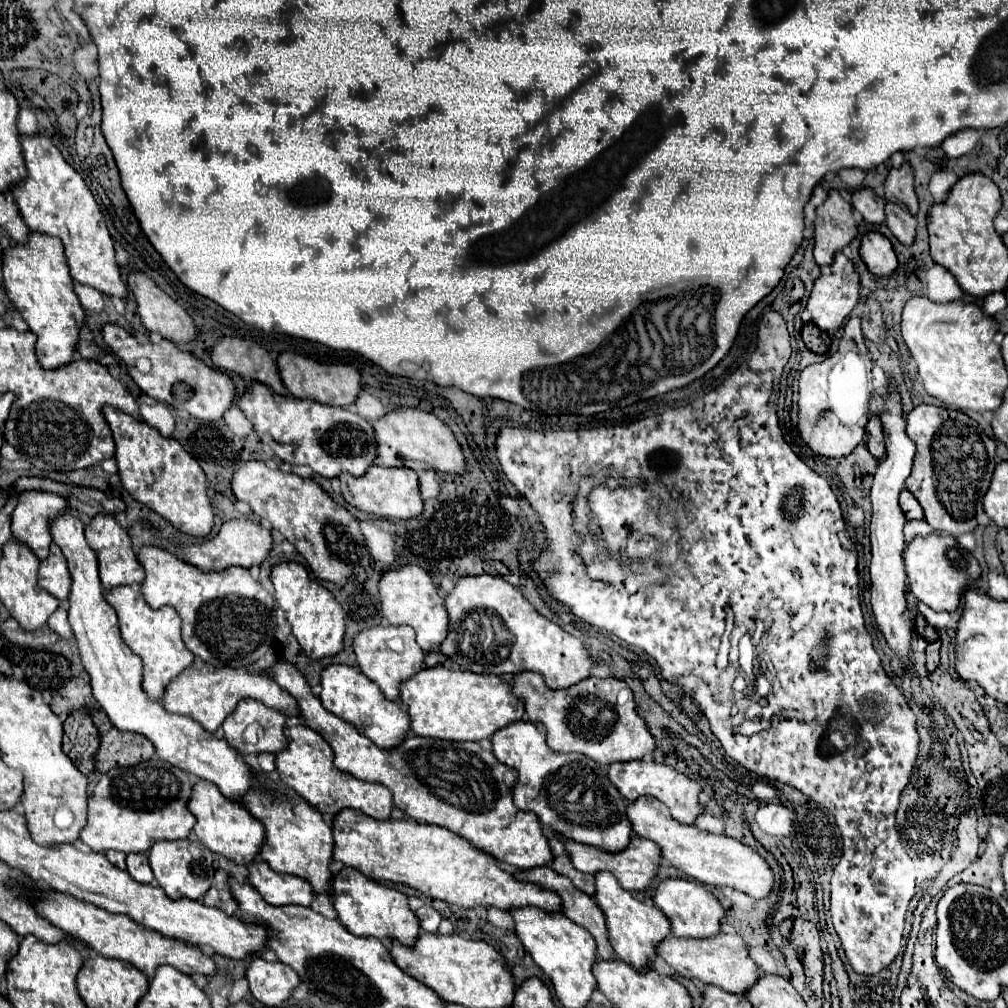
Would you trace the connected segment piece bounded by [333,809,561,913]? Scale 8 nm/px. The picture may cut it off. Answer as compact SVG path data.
M343 809L335 815L333 837L333 859L375 881L403 883L421 891L425 897L441 899L465 909L495 907L511 911L513 907L533 905L549 913L561 911L561 897L555 891L517 879L513 873L505 871L495 857L443 827L417 823L413 819L379 821L357 809Z

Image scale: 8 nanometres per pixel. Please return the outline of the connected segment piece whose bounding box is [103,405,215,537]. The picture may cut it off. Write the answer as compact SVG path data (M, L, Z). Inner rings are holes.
M103 407L103 415L113 431L115 439L115 461L119 465L119 477L123 487L133 499L147 505L169 521L179 531L191 537L207 537L213 529L215 513L207 497L207 479L199 463L175 441L163 437L157 429L147 423L135 421L131 415L115 409Z

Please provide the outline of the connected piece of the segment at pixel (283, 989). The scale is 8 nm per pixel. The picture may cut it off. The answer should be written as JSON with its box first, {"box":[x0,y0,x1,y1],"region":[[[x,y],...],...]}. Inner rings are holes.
{"box":[247,957,301,1007],"region":[[[253,957],[247,967],[247,981],[253,997],[267,1007],[281,1007],[301,983],[289,965],[281,961],[265,961],[261,957]]]}

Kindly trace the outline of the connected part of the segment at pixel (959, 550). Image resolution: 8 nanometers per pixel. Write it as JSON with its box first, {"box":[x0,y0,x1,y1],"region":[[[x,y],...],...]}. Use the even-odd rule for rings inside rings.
{"box":[905,533,981,611],"region":[[[931,533],[927,537],[915,537],[905,549],[905,569],[909,591],[929,605],[933,611],[955,611],[959,607],[963,591],[981,577],[981,567],[973,553],[963,549],[955,537]]]}

